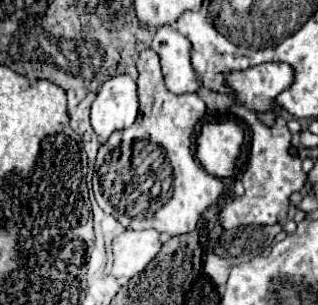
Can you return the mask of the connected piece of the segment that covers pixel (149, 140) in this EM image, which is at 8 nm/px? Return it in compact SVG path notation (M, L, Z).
M145 49L141 53L137 69L139 69L139 79L137 79L139 115L129 129L121 131L117 145L113 147L109 145L107 149L107 143L103 143L99 147L95 175L93 175L95 199L105 213L115 215L115 219L127 229L155 229L159 233L169 233L169 235L189 233L195 229L203 211L209 205L213 205L223 193L223 183L217 177L209 175L207 171L203 171L203 167L199 167L199 163L195 161L193 153L193 135L197 123L201 123L205 117L205 103L197 93L175 95L165 87L159 55L153 49Z

